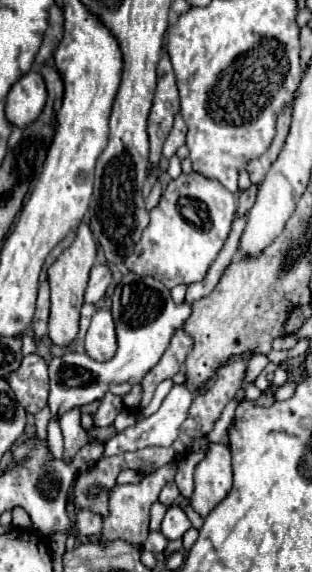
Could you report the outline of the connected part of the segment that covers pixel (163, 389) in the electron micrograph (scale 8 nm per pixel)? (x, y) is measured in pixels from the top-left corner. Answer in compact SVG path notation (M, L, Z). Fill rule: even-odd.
M165 380L165 382L161 382L159 386L157 386L157 390L155 390L155 396L153 396L153 400L151 400L151 404L147 406L147 408L143 408L143 414L141 416L149 416L149 414L153 414L159 406L161 406L161 402L163 402L163 398L169 394L169 390L173 388L173 382L171 380Z

